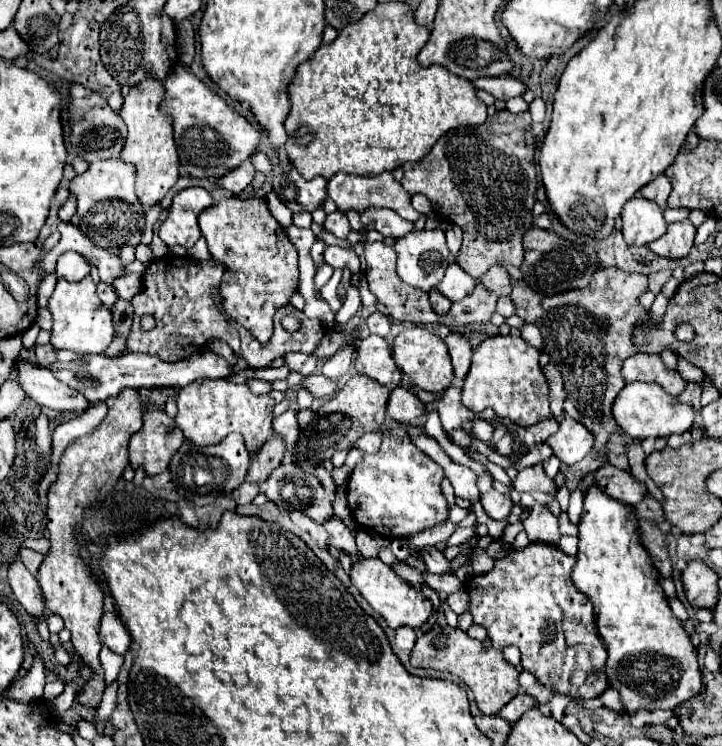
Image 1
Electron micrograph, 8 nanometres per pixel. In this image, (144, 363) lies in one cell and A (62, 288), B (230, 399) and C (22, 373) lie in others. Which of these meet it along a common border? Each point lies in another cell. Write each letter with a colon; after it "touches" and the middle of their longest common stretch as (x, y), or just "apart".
A: touches (93, 353)
B: touches (203, 378)
C: touches (69, 386)

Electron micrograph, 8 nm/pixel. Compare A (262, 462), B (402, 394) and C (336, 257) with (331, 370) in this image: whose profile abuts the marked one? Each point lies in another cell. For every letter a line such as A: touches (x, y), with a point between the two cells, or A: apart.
A: apart
B: apart
C: apart

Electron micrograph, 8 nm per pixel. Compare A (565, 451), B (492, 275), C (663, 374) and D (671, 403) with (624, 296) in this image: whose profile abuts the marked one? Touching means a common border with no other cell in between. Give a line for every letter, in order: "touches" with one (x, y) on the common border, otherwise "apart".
A: touches (585, 427)
B: touches (511, 286)
C: touches (621, 366)
D: touches (611, 406)

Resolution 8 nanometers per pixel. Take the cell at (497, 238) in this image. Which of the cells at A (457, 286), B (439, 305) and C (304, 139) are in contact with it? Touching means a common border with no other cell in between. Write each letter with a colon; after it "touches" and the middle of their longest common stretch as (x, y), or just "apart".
A: touches (466, 271)
B: apart
C: touches (442, 135)

